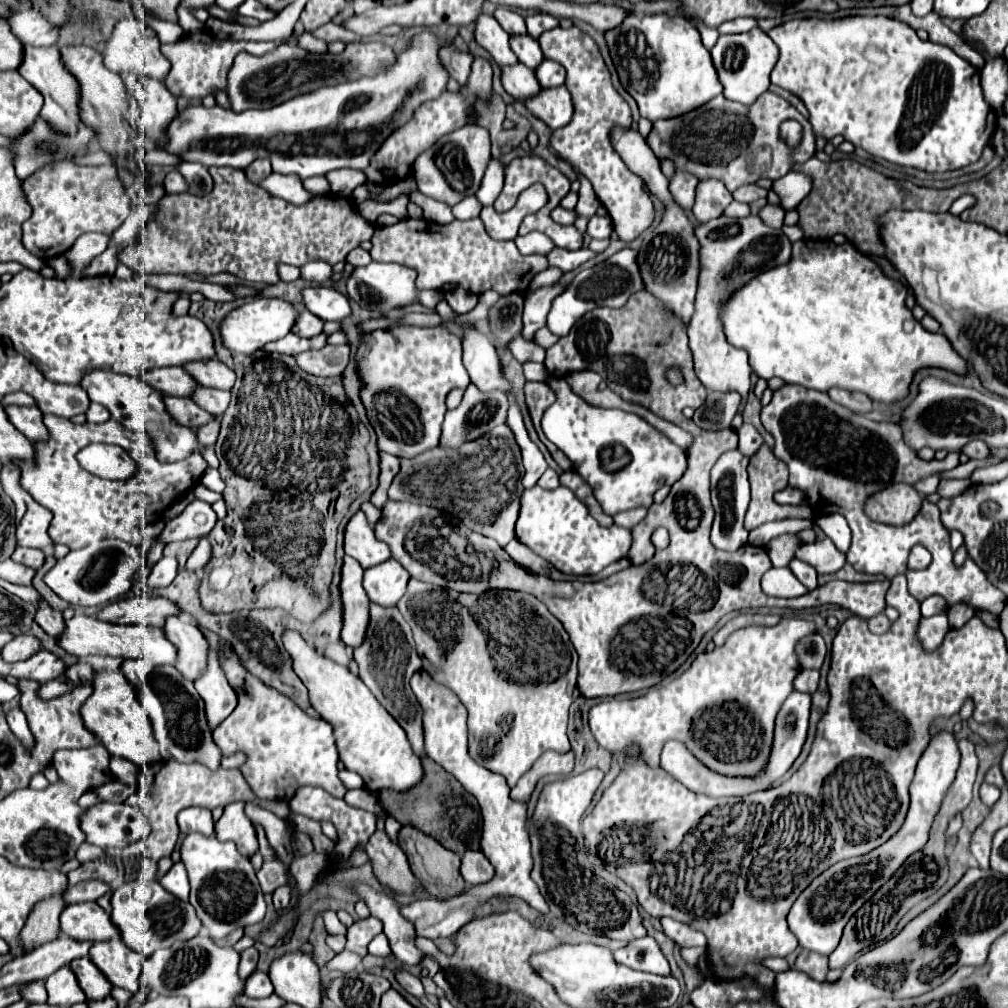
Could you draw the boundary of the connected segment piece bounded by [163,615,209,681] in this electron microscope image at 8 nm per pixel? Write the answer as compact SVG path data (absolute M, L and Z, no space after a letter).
M167 617L163 627L167 639L177 647L179 659L175 667L183 673L183 677L195 681L201 677L207 665L207 641L203 639L201 631L195 623L185 623L181 617Z

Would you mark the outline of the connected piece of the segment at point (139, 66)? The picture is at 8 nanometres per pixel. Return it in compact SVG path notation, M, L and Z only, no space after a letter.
M127 17L127 19L121 19L115 29L113 29L113 35L111 39L105 43L105 49L103 49L103 55L105 55L105 65L109 63L111 71L115 71L117 75L129 75L129 73L135 73L139 75L143 81L147 79L157 79L161 83L165 83L165 77L171 69L171 63L163 57L163 53L159 51L159 39L157 39L157 33L147 27L145 23L141 23L139 19L135 17Z

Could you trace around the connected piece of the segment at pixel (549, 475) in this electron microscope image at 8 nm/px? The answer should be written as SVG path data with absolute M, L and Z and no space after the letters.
M547 469L541 479L539 479L539 485L545 487L545 489L555 489L559 485L559 475L553 471L553 469Z

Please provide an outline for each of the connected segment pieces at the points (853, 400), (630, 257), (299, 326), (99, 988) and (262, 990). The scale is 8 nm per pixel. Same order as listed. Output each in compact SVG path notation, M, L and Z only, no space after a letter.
M833 387L833 389L829 389L829 397L835 403L839 403L839 405L851 409L851 411L857 411L857 413L871 411L871 399L865 393L851 393L851 391Z
M621 249L619 253L611 255L607 261L597 263L595 267L583 269L575 275L575 279L565 287L561 295L553 299L553 307L547 315L547 329L555 335L567 335L573 323L583 317L587 311L595 307L623 307L629 295L643 289L643 281L637 267L637 251L633 249Z
M303 311L299 315L299 321L293 327L293 333L301 335L301 337L315 337L321 331L323 331L323 321L319 317L315 317L313 313L309 313L309 311Z
M81 957L69 963L71 969L77 975L77 981L83 989L83 993L87 995L89 1001L101 1001L105 997L111 995L111 983L107 981L107 977L103 977L103 973L91 963L89 957Z
M255 971L245 981L245 995L247 997L269 997L273 993L273 983L267 973Z

